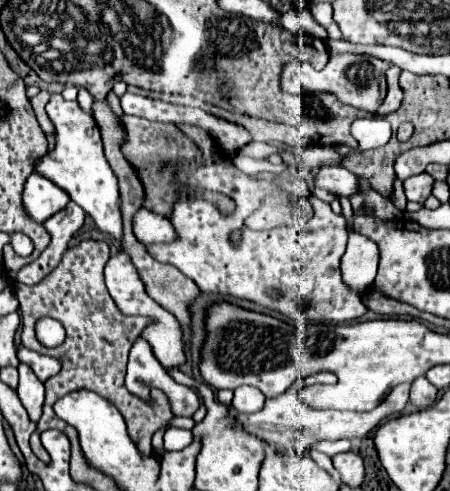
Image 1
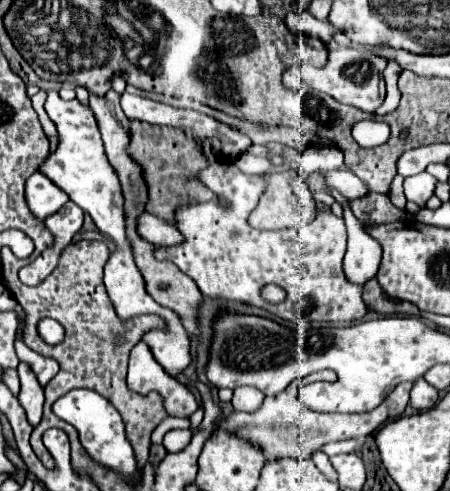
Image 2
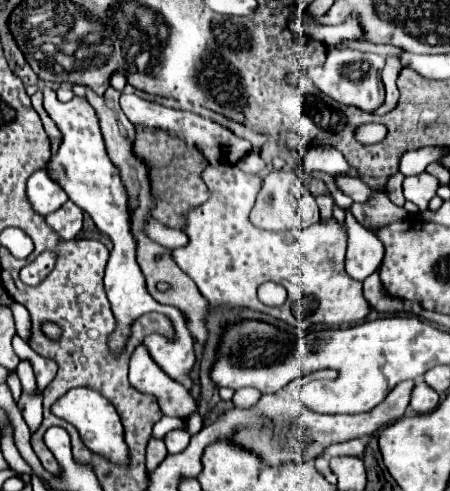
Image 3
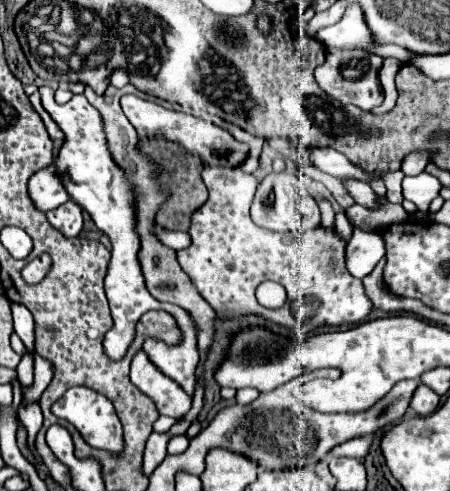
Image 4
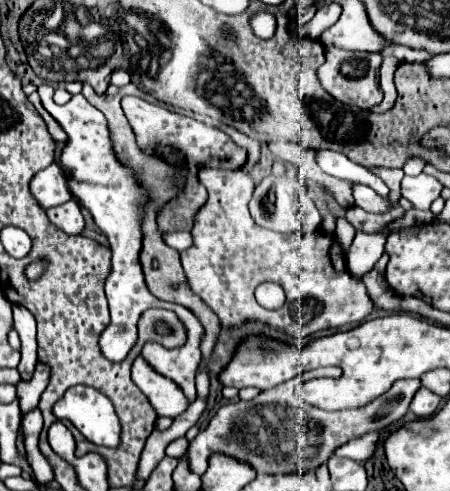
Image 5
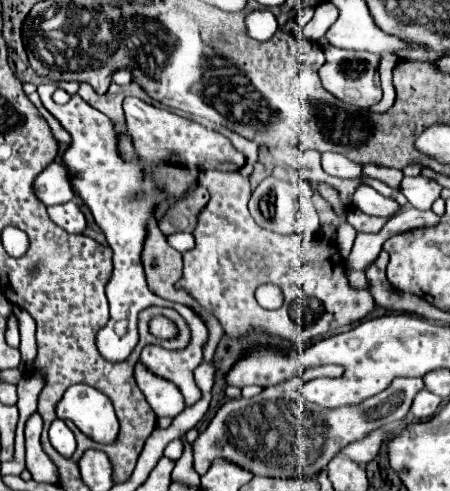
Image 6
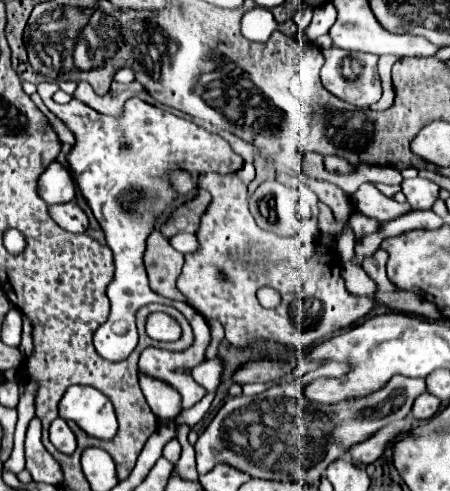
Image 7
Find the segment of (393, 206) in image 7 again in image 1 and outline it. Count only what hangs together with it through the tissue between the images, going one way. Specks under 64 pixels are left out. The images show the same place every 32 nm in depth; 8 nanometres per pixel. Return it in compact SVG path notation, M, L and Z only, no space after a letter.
M332 164L332 166L322 166L314 178L316 188L324 188L332 194L342 194L350 196L358 190L360 180L344 168L344 164Z

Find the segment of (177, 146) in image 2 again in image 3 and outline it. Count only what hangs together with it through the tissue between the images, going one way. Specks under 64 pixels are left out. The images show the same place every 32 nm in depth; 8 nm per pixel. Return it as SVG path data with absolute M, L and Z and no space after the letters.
M140 126L134 128L136 144L132 144L132 150L136 152L136 156L140 156L140 160L144 160L144 164L148 164L152 196L156 198L156 204L152 206L152 216L170 228L182 228L182 214L210 198L210 192L200 178L200 172L206 168L206 160L196 148L184 144L184 140L172 136L168 130Z

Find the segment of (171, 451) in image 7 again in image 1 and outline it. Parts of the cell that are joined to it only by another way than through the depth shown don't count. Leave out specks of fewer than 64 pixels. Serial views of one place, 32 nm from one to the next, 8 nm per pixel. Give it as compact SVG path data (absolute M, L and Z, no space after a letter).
M168 428L164 434L164 448L166 450L182 450L188 444L192 444L192 432L184 430L184 428Z

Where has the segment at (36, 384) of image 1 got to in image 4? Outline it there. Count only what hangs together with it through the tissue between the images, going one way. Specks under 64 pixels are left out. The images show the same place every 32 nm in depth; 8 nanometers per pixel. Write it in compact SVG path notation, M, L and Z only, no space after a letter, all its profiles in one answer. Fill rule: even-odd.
M26 354L26 356L20 360L18 368L16 368L16 372L18 372L18 380L20 380L20 384L26 386L26 388L32 386L32 380L34 380L32 370L34 370L34 366L32 366L32 356ZM38 400L32 402L32 404L24 404L24 402L20 402L18 416L20 416L22 424L24 424L26 430L28 430L28 444L30 444L30 448L32 448L32 452L34 452L34 436L38 434L40 426L42 426L42 412L40 412L40 404L38 404Z

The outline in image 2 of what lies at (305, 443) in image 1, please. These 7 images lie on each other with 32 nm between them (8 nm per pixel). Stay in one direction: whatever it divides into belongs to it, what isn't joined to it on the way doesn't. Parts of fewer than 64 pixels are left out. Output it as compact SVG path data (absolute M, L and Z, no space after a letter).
M316 372L308 378L298 380L296 384L292 384L294 388L286 388L284 392L280 392L278 396L268 396L262 402L262 408L256 412L232 412L228 416L228 420L224 420L224 428L238 432L240 436L256 442L270 458L310 458L310 454L314 450L318 450L318 446L326 444L326 442L336 442L336 440L348 440L348 438L366 438L368 434L372 434L378 426L382 426L386 420L398 418L406 404L408 404L408 394L412 388L412 382L404 382L398 384L388 396L386 400L372 412L364 412L364 414L340 414L340 412L314 412L308 410L300 398L296 396L296 388L310 384L310 382L320 382L320 380L328 380L328 374L332 372Z

